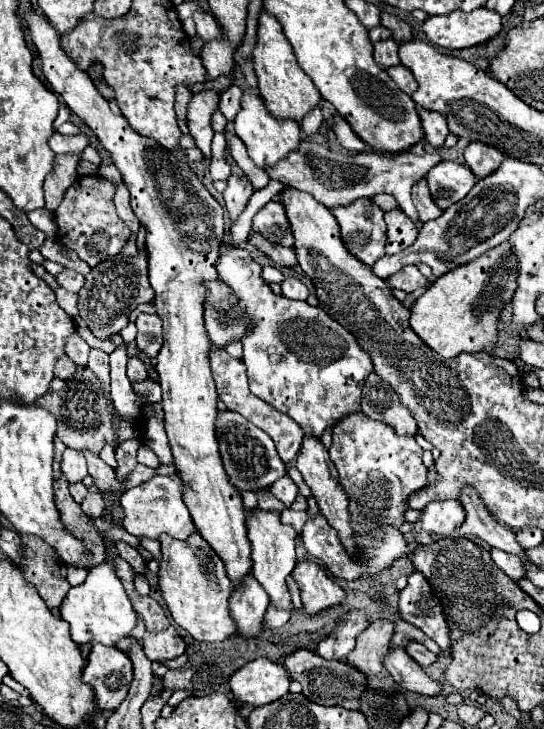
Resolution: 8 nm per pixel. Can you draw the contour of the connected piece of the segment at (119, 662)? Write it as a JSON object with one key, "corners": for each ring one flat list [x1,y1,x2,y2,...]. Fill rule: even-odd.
{"corners":[[94,643,82,671,82,681,94,689,100,709,114,711,130,689,130,679,134,677,132,669,130,657,124,651]]}

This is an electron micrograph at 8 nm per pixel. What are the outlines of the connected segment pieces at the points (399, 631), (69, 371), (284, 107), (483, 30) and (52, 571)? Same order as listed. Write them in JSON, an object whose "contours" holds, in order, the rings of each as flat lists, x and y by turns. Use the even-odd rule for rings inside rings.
{"contours":[[[396,619,396,631,394,631,394,635,392,635,392,643,406,647,406,643,408,643,410,639,416,639,416,641,422,643,424,647,428,647,432,653,440,653,440,647,438,647,430,637,426,637,420,629,416,629,414,625,410,625,410,623,402,621,402,619]],[[64,355,64,357,58,359,54,371,56,371,56,377,60,377,60,379,70,379,70,377,76,373,76,365,70,363,70,359]],[[262,11,258,23,260,25,258,25,258,45,254,49,254,71,258,77,260,97,264,99,264,105,274,119,292,119,300,123,320,103,322,95,314,87,312,79,300,69,292,45,284,37,280,23,266,11]],[[478,7,470,13,452,11,450,15,430,15,422,29,432,45,442,49,464,49,500,33,502,17,496,11]],[[22,535,22,543,26,549,26,565,20,565,24,577,38,589,48,609,60,607,70,589,64,563,58,561,48,543,42,543,42,539,34,535]]]}

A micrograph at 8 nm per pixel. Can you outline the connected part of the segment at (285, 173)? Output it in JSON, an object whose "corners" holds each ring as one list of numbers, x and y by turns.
{"corners":[[302,139,302,147,298,149,298,153,288,155,276,167,270,167,268,175,290,185,290,187,310,193,316,201,320,201,328,209,346,207,360,197,372,197,378,193,392,193,396,197,400,209,418,225,420,221,416,217,416,209,410,199,410,187,418,179,426,177,426,173,434,165,438,165,440,161,442,159,436,151,428,151,424,155,416,155,416,153,408,153,408,151,398,153,398,155,390,155,390,153,342,155,342,153,330,151,328,147,324,147,312,139]]}

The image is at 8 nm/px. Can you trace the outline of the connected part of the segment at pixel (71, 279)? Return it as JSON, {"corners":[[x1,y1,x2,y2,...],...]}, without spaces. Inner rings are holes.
{"corners":[[64,269,64,273,56,275,56,279,64,289,74,291,74,293,78,293,82,289,82,283,84,283,84,277,72,269]]}

